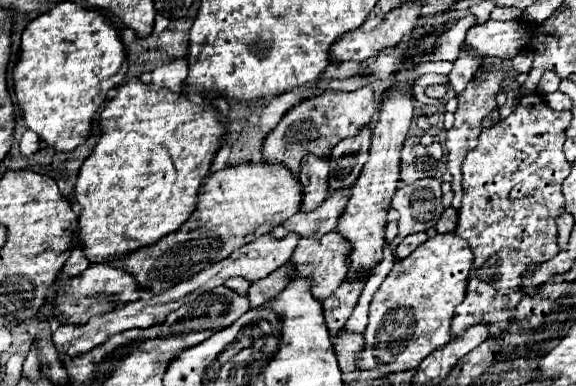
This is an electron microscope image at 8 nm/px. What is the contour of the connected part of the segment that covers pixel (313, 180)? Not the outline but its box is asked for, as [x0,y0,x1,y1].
[298,156,330,212]

